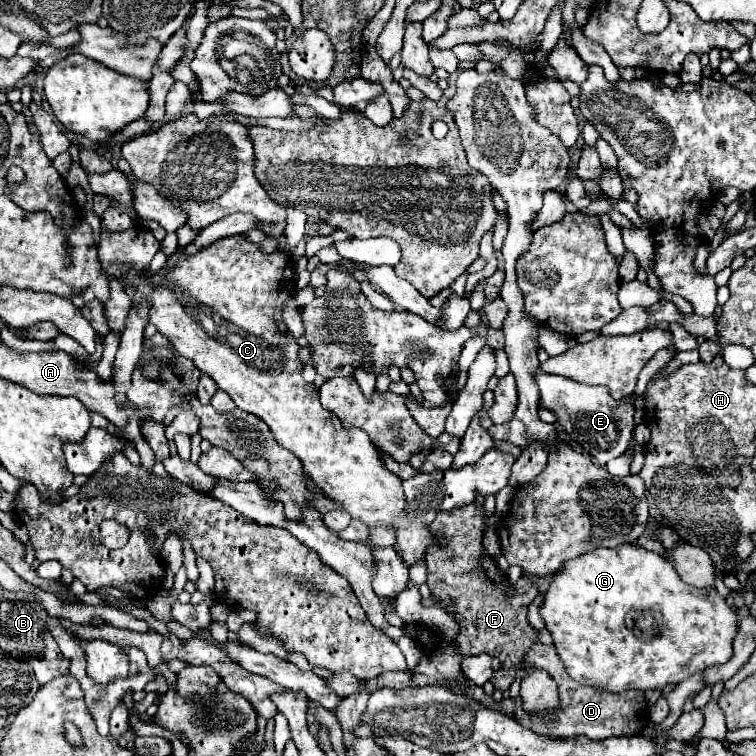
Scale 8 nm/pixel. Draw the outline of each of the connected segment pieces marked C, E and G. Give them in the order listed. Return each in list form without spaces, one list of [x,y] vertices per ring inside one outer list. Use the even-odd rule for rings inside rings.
[[[238,234],[222,238],[184,260],[176,258],[176,254],[170,256],[164,268],[152,278],[142,278],[142,272],[130,270],[124,280],[138,288],[134,302],[140,302],[142,298],[148,298],[152,302],[152,308],[148,312],[150,322],[172,342],[176,352],[184,358],[190,358],[200,372],[208,374],[218,384],[218,388],[234,400],[238,408],[262,418],[270,426],[274,438],[302,460],[304,472],[324,492],[326,498],[340,502],[342,510],[368,526],[384,522],[396,532],[394,550],[408,566],[422,562],[426,558],[428,546],[446,544],[446,538],[432,532],[428,524],[414,522],[404,502],[406,498],[402,492],[402,480],[384,468],[384,462],[378,456],[378,448],[370,442],[366,432],[358,428],[342,428],[338,416],[322,408],[316,388],[308,386],[302,380],[302,364],[298,362],[300,346],[282,320],[282,306],[296,292],[296,270],[290,258],[282,256],[280,252],[262,254],[260,244],[254,244]]]
[[[540,368],[536,370],[536,384],[540,390],[542,408],[552,412],[556,416],[556,426],[574,444],[596,458],[598,464],[606,464],[630,448],[634,430],[634,406],[630,402],[610,398],[610,390],[606,390],[606,386],[586,386],[562,376],[550,376]]]
[[[622,544],[614,550],[610,548],[596,548],[588,554],[582,554],[570,562],[566,562],[566,566],[554,576],[548,592],[546,592],[546,600],[544,600],[544,606],[540,610],[542,618],[546,620],[546,628],[550,630],[552,638],[554,638],[554,648],[558,650],[560,654],[560,660],[564,662],[566,666],[566,672],[580,684],[586,684],[586,686],[594,686],[594,688],[602,688],[602,690],[608,690],[608,692],[624,692],[624,690],[664,690],[664,686],[668,684],[680,684],[682,680],[706,670],[706,668],[712,668],[712,666],[718,666],[718,664],[726,664],[730,658],[732,658],[732,640],[734,636],[738,634],[738,608],[736,606],[730,606],[726,602],[726,598],[722,598],[718,594],[716,588],[696,588],[696,586],[690,586],[686,582],[682,582],[682,578],[676,574],[674,566],[660,554],[656,552],[650,552],[642,546],[634,546],[634,544]],[[648,612],[658,623],[658,628],[653,632],[644,632],[640,629],[638,622],[642,613]]]

